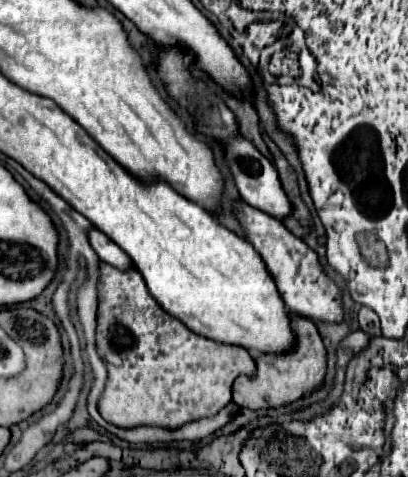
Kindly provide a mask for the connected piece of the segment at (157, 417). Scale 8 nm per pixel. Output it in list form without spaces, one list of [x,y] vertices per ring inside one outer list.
[[[101,263],[99,269],[101,269],[101,281],[99,281],[101,303],[97,313],[97,347],[109,371],[107,387],[99,401],[99,413],[107,423],[123,429],[133,429],[141,425],[179,429],[191,421],[215,417],[219,409],[223,409],[229,403],[231,383],[239,375],[253,377],[257,365],[245,349],[215,343],[187,329],[179,319],[163,311],[163,307],[151,297],[137,269],[121,273],[117,267],[111,267],[107,263]]]

